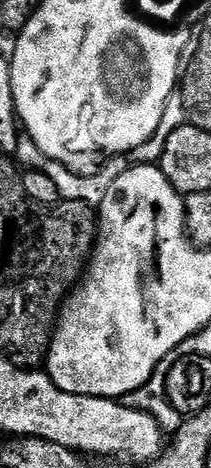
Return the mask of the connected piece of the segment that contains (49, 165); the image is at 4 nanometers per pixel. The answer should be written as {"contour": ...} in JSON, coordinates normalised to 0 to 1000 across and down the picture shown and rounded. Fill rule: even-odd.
{"contour":[[[834,201],[796,214],[791,224],[782,226],[782,244],[763,252],[763,269],[744,269],[744,278],[725,286],[725,295],[706,295],[706,303],[649,312],[626,325],[602,327],[592,333],[540,333],[540,338],[512,342],[488,357],[455,359],[450,370],[431,376],[374,376],[360,368],[327,365],[289,346],[270,346],[251,338],[218,333],[213,327],[152,303],[142,291],[123,286],[95,288],[90,293],[81,342],[114,361],[232,372],[232,380],[251,380],[251,391],[270,395],[284,421],[294,421],[303,429],[398,427],[408,436],[464,440],[498,423],[517,397],[536,397],[545,382],[573,372],[592,372],[607,359],[645,350],[716,350],[720,346],[749,346],[773,333],[782,303],[801,303],[801,286],[820,286],[820,278],[863,274],[872,263],[867,207],[863,203]]]}

